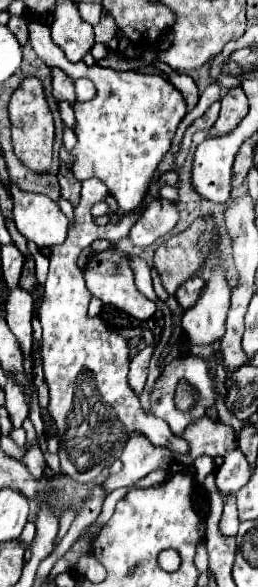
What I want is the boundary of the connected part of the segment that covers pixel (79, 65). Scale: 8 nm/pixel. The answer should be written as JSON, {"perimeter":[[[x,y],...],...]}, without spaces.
{"perimeter":[[[33,16],[29,18],[29,40],[37,56],[49,68],[59,68],[71,78],[89,78],[97,88],[93,100],[75,104],[75,134],[79,140],[71,152],[75,154],[75,178],[99,178],[117,200],[121,212],[135,210],[143,200],[159,162],[171,150],[175,130],[185,116],[181,92],[161,74],[139,74],[133,70],[117,72],[101,66],[87,66],[85,62],[69,62],[63,50],[53,44],[49,26]]]}

